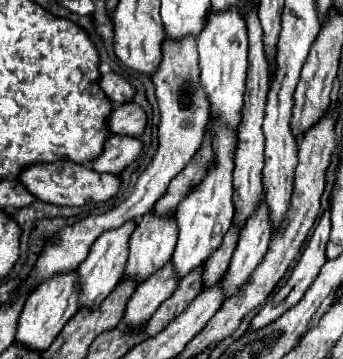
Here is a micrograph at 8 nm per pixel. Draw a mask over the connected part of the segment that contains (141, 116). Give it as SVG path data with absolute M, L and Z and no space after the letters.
M128 102L128 104L122 104L116 110L112 110L106 124L108 124L110 134L140 136L146 126L146 114L140 106L136 106L134 102Z

